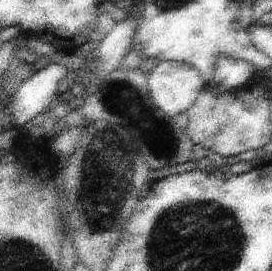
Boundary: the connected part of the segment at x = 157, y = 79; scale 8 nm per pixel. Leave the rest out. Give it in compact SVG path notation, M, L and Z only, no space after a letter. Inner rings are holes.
M160 61L149 72L152 101L168 117L186 113L205 90L200 72L190 64Z

